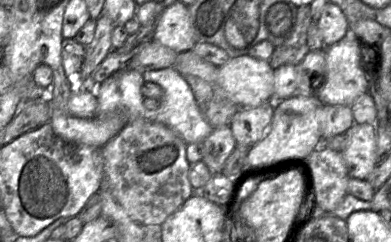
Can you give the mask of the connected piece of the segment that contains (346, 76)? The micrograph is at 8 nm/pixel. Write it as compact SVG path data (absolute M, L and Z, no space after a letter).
M349 33L339 42L323 48L326 51L326 79L315 94L323 104L351 106L357 97L368 92L361 43Z

